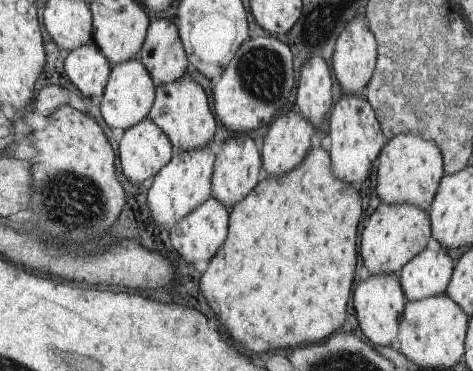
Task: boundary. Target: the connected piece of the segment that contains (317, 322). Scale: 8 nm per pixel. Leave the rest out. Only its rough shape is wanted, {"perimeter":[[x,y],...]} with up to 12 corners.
{"perimeter":[[323,148],[230,210],[201,292],[255,355],[347,318],[363,216]]}

